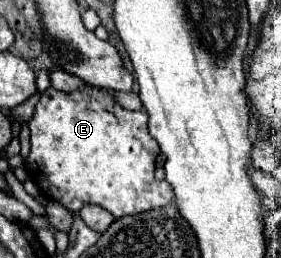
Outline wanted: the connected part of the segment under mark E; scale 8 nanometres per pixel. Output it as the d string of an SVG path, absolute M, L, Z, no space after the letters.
M49 87L39 97L35 115L29 121L29 131L31 153L27 159L27 169L31 175L35 175L33 181L43 193L55 197L73 213L77 213L85 203L95 203L113 213L117 219L121 219L125 215L137 215L151 209L167 207L173 201L171 187L153 177L159 145L147 131L147 113L127 111L119 107L109 93L87 89L63 93Z

